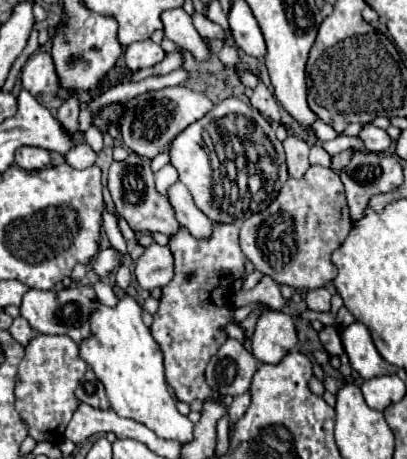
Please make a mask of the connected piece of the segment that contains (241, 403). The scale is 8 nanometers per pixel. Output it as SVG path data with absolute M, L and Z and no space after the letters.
M249 390L233 398L233 402L231 402L229 410L227 410L227 416L229 416L229 428L235 428L235 424L237 424L237 422L243 418L243 414L247 412L249 404L251 404L251 392L249 392Z

